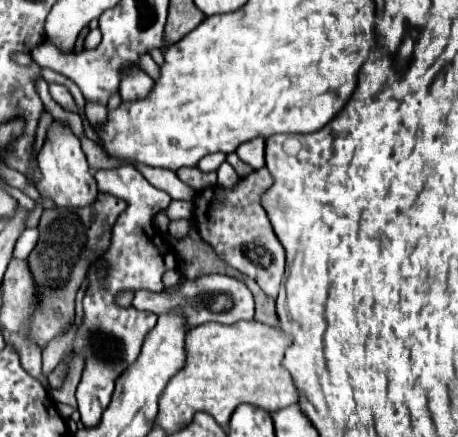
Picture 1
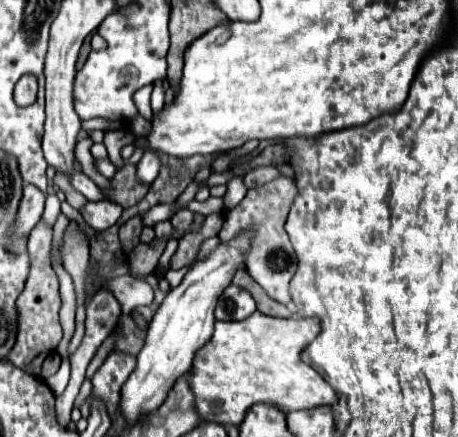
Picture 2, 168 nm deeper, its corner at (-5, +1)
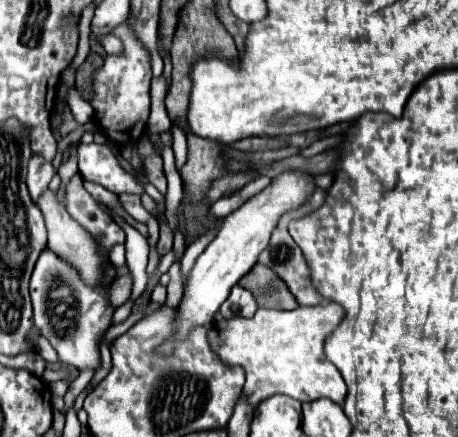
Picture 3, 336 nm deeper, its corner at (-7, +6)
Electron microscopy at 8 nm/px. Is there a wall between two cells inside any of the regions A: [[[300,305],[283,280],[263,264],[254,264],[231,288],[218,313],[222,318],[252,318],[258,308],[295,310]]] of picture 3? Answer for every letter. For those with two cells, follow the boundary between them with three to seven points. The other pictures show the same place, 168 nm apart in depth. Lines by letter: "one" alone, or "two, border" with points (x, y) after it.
A: two, border (238, 283), (248, 289), (258, 307)

